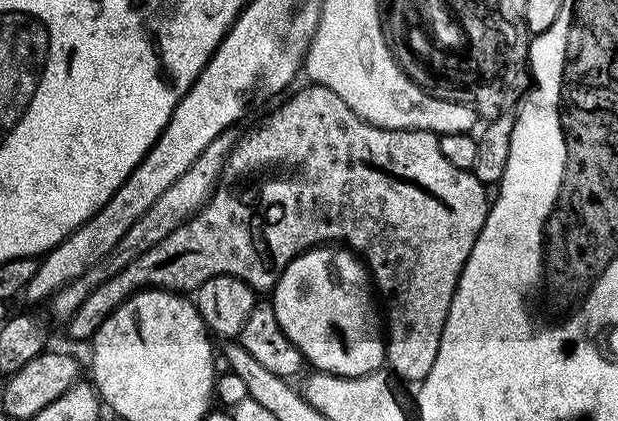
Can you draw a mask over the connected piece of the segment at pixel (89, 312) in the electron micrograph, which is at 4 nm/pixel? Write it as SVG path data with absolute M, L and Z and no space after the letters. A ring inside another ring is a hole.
M310 83L307 86L307 89L292 94L259 129L252 130L243 141L241 138L235 144L234 150L226 159L226 164L222 166L222 177L218 181L218 188L210 194L210 199L203 208L199 209L186 224L176 227L176 231L172 231L168 239L160 239L156 247L138 254L110 280L100 283L90 292L88 299L84 299L84 303L76 309L76 315L68 323L72 340L89 342L93 339L98 328L104 323L104 319L108 319L108 315L112 315L116 307L124 304L139 289L168 289L185 294L187 291L198 290L208 279L227 273L248 283L255 291L262 291L262 289L270 291L277 285L280 275L288 267L288 263L292 263L292 259L320 245L341 243L364 262L372 278L373 288L380 294L381 304L382 301L386 304L386 313L384 309L385 364L388 369L390 365L389 372L399 382L402 380L421 383L424 380L428 371L432 371L432 363L436 363L436 355L440 351L440 339L444 335L444 323L448 319L452 299L458 290L460 275L468 263L468 255L472 255L472 247L476 247L476 239L484 227L486 216L490 214L491 202L488 197L486 201L487 186L483 185L471 170L455 167L453 163L448 163L448 159L444 159L443 153L440 152L439 134L429 133L423 129L382 129L363 119L356 111L352 111L352 107L348 107L348 103L344 103L344 99L340 99L340 95L336 95L336 91L332 91L328 86L317 83Z

